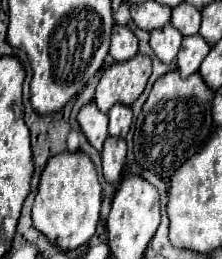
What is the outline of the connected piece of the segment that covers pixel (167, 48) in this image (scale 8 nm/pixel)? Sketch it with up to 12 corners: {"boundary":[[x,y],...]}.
{"boundary":[[172,24],[150,32],[150,48],[166,64],[176,60],[182,34]]}

